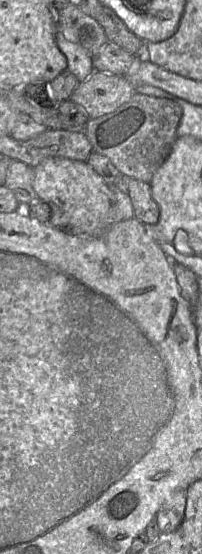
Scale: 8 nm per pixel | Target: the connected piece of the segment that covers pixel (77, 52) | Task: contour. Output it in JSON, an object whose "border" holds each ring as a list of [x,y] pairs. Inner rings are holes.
{"border":[[[57,26],[55,41],[67,59],[67,69],[82,82],[94,71],[93,56],[81,45],[68,40]]]}

